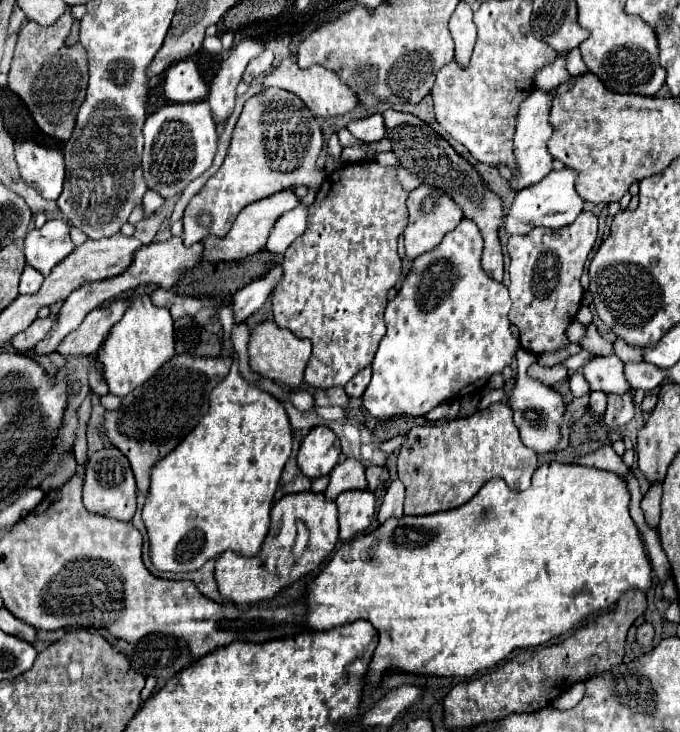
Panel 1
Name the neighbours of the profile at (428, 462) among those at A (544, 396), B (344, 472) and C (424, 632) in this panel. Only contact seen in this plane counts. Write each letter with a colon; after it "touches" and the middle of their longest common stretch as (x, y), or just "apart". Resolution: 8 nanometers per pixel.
A: touches (518, 429)
B: apart
C: touches (475, 494)

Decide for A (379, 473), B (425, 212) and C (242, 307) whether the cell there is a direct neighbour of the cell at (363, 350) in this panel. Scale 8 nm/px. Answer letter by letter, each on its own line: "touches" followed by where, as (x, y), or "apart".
A: apart
B: touches (408, 213)
C: touches (279, 281)

